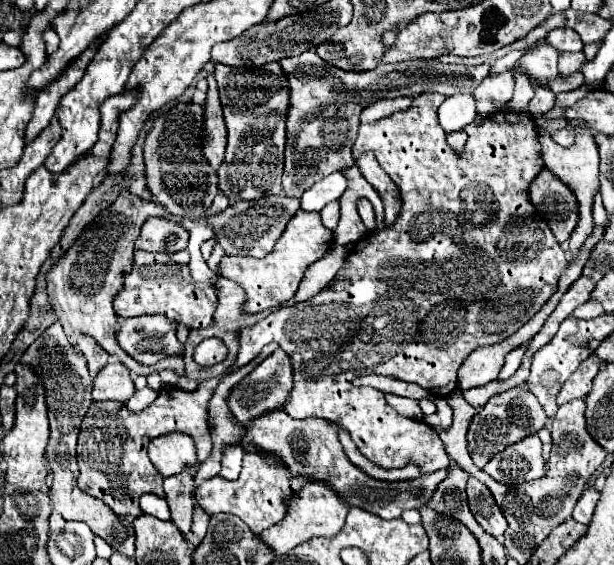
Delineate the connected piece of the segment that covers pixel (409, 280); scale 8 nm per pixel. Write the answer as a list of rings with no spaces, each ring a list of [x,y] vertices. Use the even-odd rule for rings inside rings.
[[[433,92],[433,94],[422,94],[418,98],[414,98],[412,106],[406,110],[398,110],[388,118],[382,118],[374,124],[362,124],[352,156],[354,160],[358,160],[360,154],[366,154],[368,150],[376,156],[378,164],[382,166],[382,170],[394,180],[394,184],[400,190],[400,198],[402,198],[402,210],[396,218],[396,222],[392,226],[384,226],[382,230],[370,232],[366,238],[362,238],[362,242],[358,242],[358,250],[352,250],[348,254],[346,266],[338,272],[336,280],[332,280],[330,286],[326,286],[320,294],[316,294],[314,298],[294,304],[290,308],[280,308],[272,314],[268,314],[262,322],[258,322],[256,326],[246,326],[240,330],[238,338],[240,338],[240,348],[238,348],[237,358],[232,370],[242,368],[250,362],[250,358],[256,358],[260,354],[260,350],[270,342],[278,342],[286,354],[292,358],[292,366],[294,366],[294,388],[290,392],[290,400],[288,400],[288,414],[292,418],[306,418],[306,416],[316,416],[328,422],[334,422],[339,427],[345,428],[350,432],[353,442],[370,462],[374,462],[380,468],[402,468],[408,464],[416,464],[420,468],[422,474],[430,474],[442,468],[450,468],[450,458],[444,450],[444,444],[440,440],[440,436],[436,434],[436,430],[432,430],[428,424],[420,422],[420,420],[412,420],[406,418],[402,414],[398,414],[392,406],[386,404],[384,394],[374,390],[374,388],[356,388],[353,384],[353,379],[360,374],[384,374],[384,376],[396,376],[402,378],[406,382],[414,382],[418,386],[422,386],[424,390],[430,390],[430,394],[434,396],[450,396],[456,390],[456,372],[462,366],[462,362],[468,358],[468,354],[472,350],[476,350],[478,346],[490,346],[490,344],[498,344],[502,340],[506,340],[508,336],[512,336],[524,322],[528,322],[544,304],[546,300],[556,292],[558,288],[558,278],[566,266],[566,252],[560,248],[558,240],[554,238],[552,230],[546,226],[546,222],[536,214],[532,202],[530,202],[530,184],[532,180],[540,174],[540,170],[544,168],[542,162],[542,146],[538,142],[540,134],[536,130],[536,122],[532,118],[530,112],[510,112],[510,110],[500,110],[498,114],[486,116],[482,118],[482,122],[472,122],[470,126],[465,126],[464,130],[468,136],[468,144],[464,146],[462,152],[454,152],[448,142],[446,142],[446,134],[444,130],[438,126],[438,108],[446,100],[446,96]],[[254,342],[260,342],[262,348],[252,346]]]

